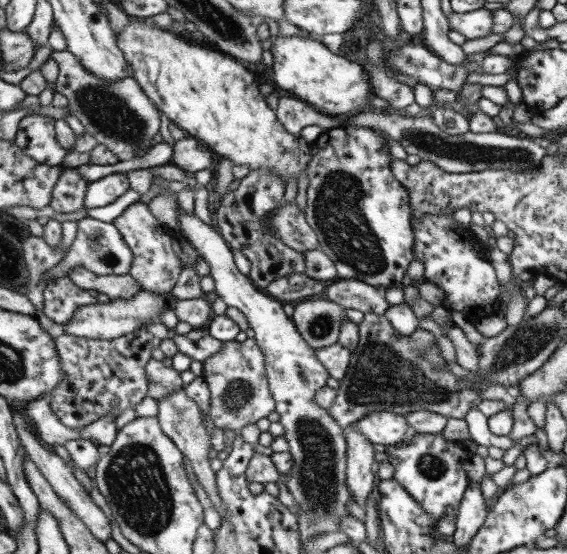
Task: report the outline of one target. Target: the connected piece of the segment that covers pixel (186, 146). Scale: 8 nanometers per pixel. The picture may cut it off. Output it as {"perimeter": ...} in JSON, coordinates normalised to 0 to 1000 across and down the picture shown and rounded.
{"perimeter":[[[328,245],[305,262],[302,294],[332,316],[374,301],[381,276],[351,251]]]}

